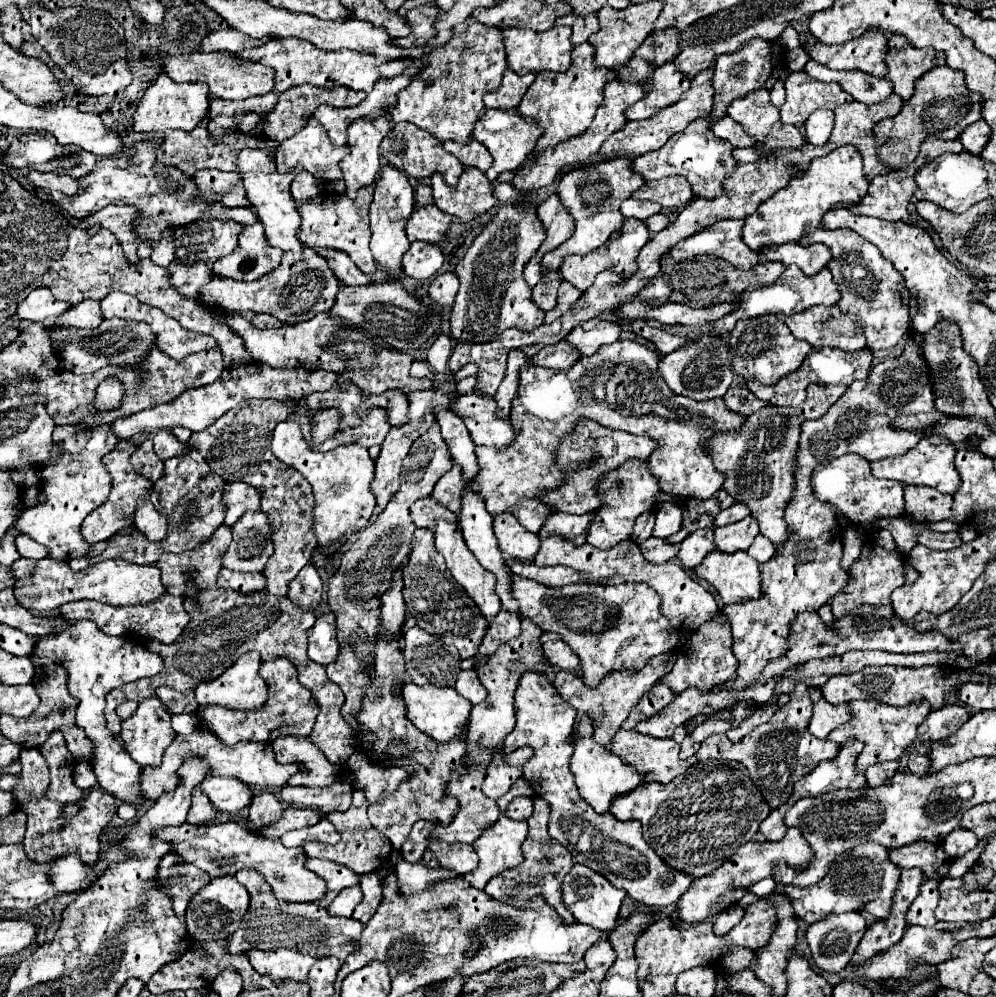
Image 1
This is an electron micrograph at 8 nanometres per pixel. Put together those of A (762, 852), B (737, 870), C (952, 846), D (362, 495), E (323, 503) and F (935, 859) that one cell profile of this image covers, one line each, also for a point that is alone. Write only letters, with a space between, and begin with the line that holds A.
A B
C
D E
F

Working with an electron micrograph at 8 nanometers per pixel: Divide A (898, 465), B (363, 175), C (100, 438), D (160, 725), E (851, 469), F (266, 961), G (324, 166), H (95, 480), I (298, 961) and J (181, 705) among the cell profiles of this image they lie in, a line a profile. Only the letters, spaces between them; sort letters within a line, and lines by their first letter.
A
B
C H
D
E
F I
G
J

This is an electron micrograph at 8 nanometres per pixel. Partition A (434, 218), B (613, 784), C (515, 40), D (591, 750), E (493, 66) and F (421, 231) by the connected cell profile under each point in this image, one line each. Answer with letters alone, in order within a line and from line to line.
A F
B D
C
E

